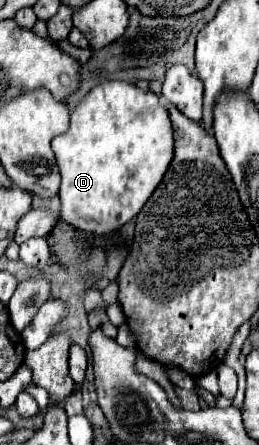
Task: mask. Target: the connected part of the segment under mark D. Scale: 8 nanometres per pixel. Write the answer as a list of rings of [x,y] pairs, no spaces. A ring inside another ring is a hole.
[[[108,81],[94,87],[72,111],[70,129],[52,141],[60,167],[62,219],[72,227],[106,235],[134,219],[174,157],[174,135],[166,105],[152,91]]]

